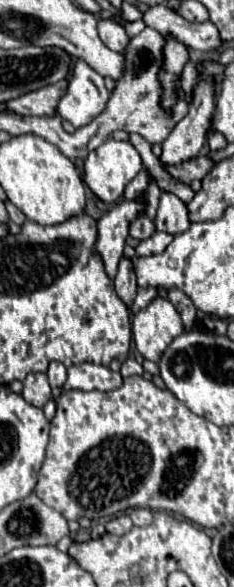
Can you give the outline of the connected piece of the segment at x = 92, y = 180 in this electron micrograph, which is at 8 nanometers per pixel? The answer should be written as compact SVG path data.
M108 139L90 151L84 161L84 181L104 203L114 203L134 175L142 169L142 159L130 141Z

